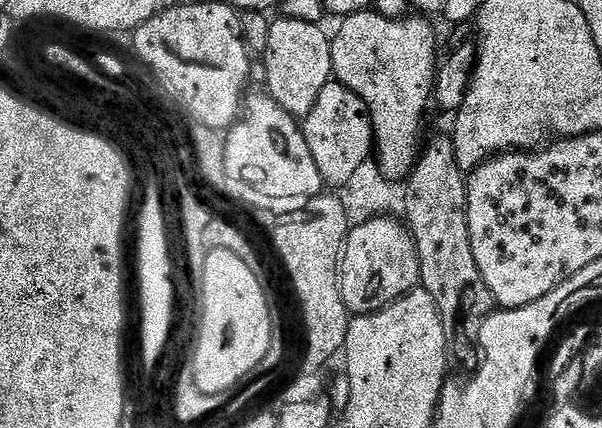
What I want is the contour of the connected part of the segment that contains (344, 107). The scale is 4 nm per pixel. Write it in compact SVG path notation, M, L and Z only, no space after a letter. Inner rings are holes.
M332 80L325 84L325 88L321 88L321 96L317 96L313 112L302 119L301 129L305 144L309 144L309 152L313 152L317 172L321 172L328 187L338 188L345 184L345 180L350 179L352 173L372 157L375 133L369 112L361 96L340 82Z

